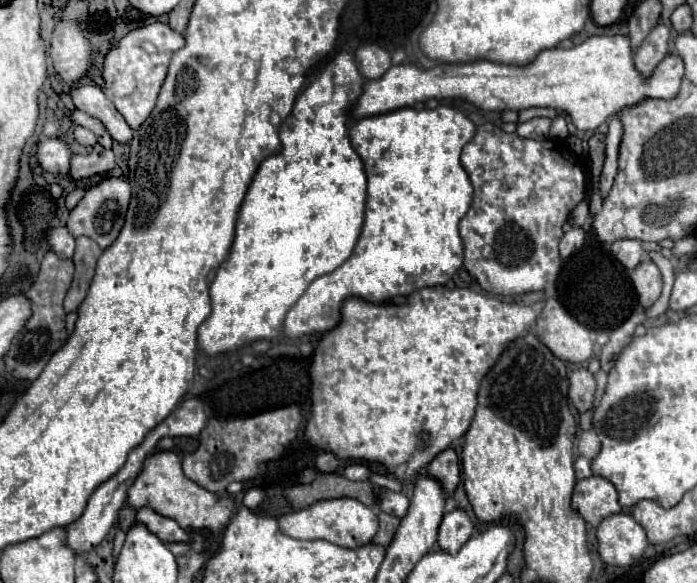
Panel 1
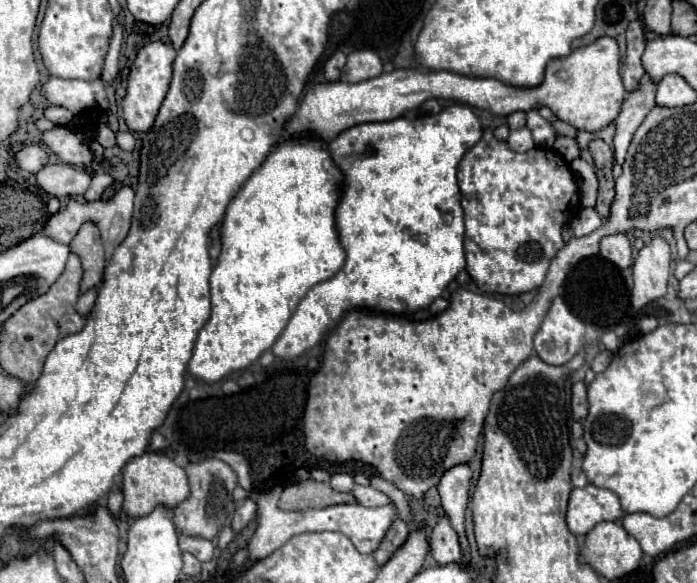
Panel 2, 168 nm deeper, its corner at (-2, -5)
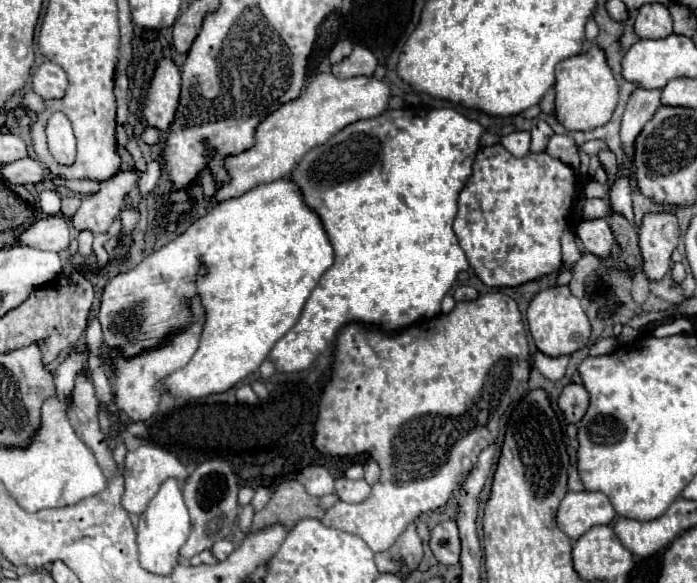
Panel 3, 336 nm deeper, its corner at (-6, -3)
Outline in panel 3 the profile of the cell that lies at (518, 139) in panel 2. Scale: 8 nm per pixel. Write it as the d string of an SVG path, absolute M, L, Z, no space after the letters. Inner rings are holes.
M512 132L502 138L502 144L504 148L508 148L508 152L520 158L530 150L530 132Z

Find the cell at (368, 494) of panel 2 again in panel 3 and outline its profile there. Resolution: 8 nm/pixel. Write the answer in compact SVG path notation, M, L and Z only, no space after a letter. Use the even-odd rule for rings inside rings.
M344 476L336 480L336 492L344 502L364 502L370 496L370 490L366 480L348 480Z

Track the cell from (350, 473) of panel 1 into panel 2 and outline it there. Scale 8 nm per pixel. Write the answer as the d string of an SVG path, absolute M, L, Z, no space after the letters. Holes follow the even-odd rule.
M334 474L330 478L330 486L336 490L336 492L350 492L354 488L354 480L350 474Z

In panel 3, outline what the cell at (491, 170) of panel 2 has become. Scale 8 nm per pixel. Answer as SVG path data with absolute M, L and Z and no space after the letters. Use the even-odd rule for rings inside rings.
M502 144L484 146L476 154L472 166L472 176L458 198L458 216L454 222L454 232L466 258L476 272L476 276L490 288L520 286L530 280L554 274L562 268L560 238L566 230L572 206L578 200L576 176L568 164L548 156L546 152L528 152L522 158L512 156Z

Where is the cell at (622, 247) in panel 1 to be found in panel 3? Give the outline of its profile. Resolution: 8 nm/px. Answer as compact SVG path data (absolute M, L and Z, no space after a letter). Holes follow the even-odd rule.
M582 220L576 228L576 234L582 242L582 248L586 252L592 252L600 258L610 258L612 246L614 246L614 236L606 220Z

